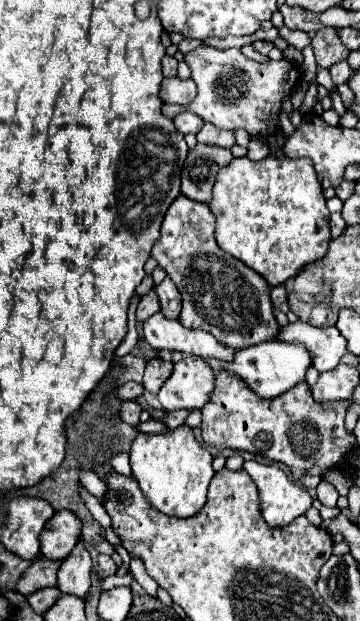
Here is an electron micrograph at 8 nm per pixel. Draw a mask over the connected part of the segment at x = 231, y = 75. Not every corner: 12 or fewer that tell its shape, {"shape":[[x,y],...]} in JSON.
{"shape":[[239,48],[185,54],[189,110],[223,130],[245,128],[275,154],[279,114],[301,72],[253,62]]}

